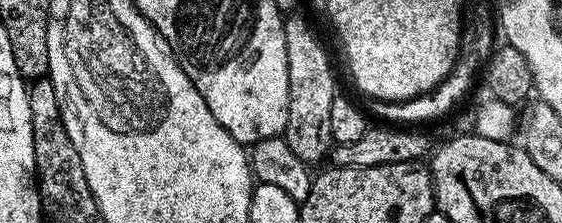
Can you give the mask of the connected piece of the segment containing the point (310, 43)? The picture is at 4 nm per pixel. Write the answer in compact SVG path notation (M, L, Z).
M289 16L285 18L285 39L287 40L287 80L289 81L289 107L287 108L287 128L283 135L285 143L291 148L291 152L295 152L295 156L299 156L299 160L303 160L306 164L314 164L313 162L321 162L330 157L331 151L335 145L333 137L331 136L331 100L339 97L339 90L337 90L337 82L333 79L333 66L329 63L329 54L325 51L323 43L317 39L315 31L309 27L309 22L305 18L293 18L297 16Z

